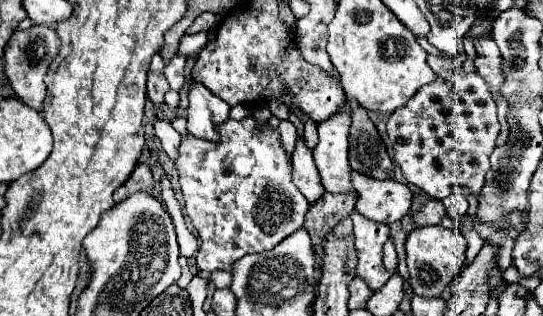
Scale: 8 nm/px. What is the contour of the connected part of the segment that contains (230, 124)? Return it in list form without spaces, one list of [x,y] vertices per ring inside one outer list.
[[[247,116],[243,120],[229,118],[215,130],[219,134],[219,142],[209,142],[193,134],[183,134],[175,166],[179,172],[179,184],[185,200],[185,214],[189,216],[191,224],[199,234],[197,238],[201,240],[195,256],[197,266],[207,272],[213,270],[231,272],[235,260],[251,252],[271,250],[283,238],[303,228],[305,214],[311,208],[311,204],[293,184],[291,156],[283,148],[277,128],[273,128],[269,122],[259,126],[253,116]]]

